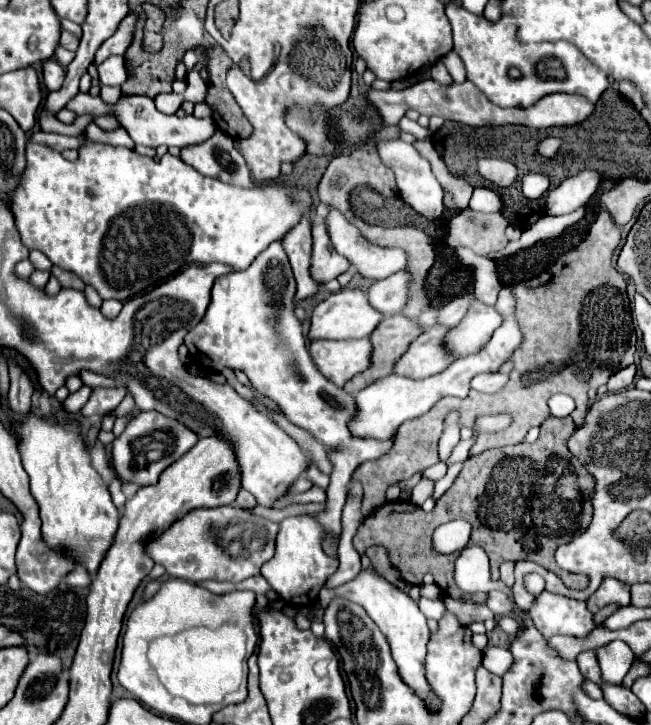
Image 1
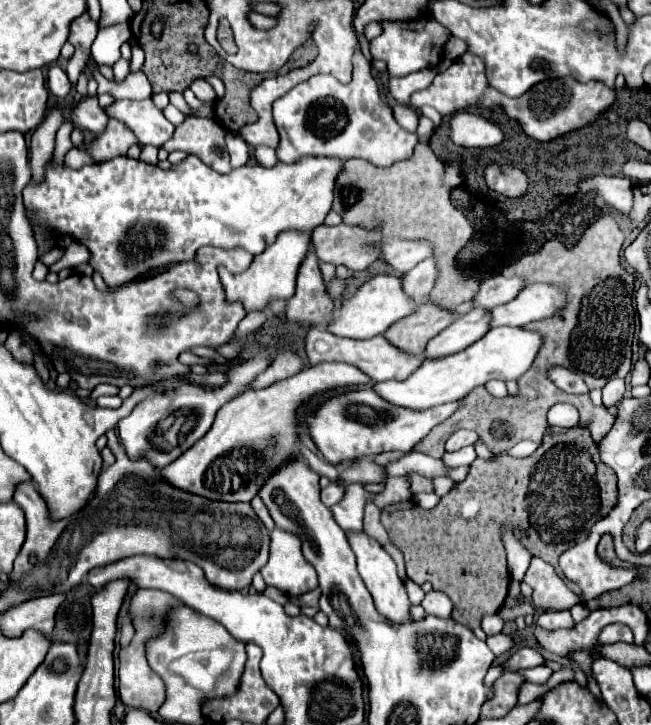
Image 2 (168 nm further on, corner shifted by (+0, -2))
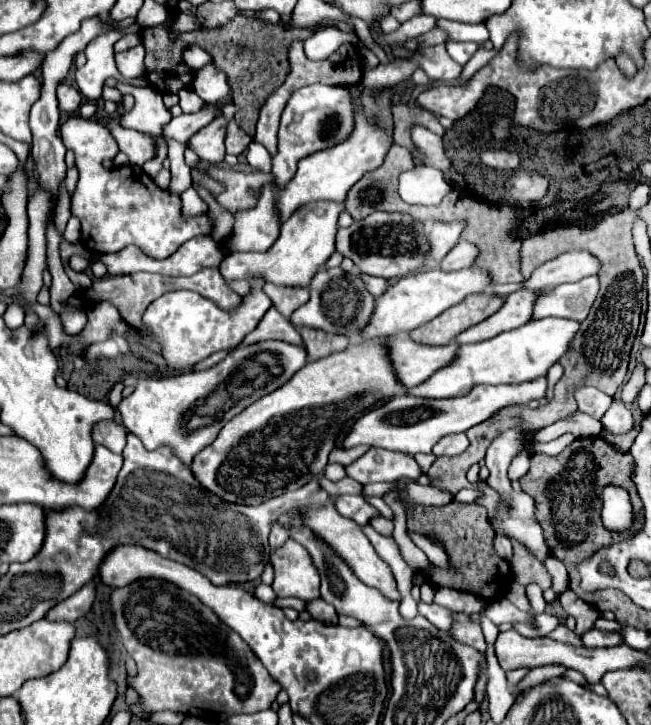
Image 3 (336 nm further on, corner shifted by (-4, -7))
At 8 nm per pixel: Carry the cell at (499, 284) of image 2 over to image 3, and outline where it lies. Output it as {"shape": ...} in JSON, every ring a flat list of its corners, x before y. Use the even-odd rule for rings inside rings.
{"shape":[[568,251,532,271,532,275,524,281,522,289,526,291,542,291,546,287,556,287,560,283,570,283,584,279,588,275,596,275,598,261,586,251]]}

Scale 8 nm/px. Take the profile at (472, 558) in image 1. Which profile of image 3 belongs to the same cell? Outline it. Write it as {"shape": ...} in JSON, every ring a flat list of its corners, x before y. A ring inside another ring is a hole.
{"shape":[[549,588,543,592,544,599,547,603,545,612,556,616,560,623,565,623,568,614,561,606,559,600,556,599,554,591]]}

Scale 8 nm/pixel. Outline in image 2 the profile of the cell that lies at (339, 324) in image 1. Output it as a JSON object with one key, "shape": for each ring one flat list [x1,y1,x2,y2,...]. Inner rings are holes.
{"shape":[[392,274,374,276,372,280,362,284,360,290,354,296,350,296,342,304,340,312,334,316,334,320,328,326,328,330,332,334,336,334,336,336,364,340,364,338,372,338,372,336,384,334,392,324,396,324,398,320,406,318,416,308,418,308,418,304,412,302,410,296,402,290,402,278,400,276,392,276]]}

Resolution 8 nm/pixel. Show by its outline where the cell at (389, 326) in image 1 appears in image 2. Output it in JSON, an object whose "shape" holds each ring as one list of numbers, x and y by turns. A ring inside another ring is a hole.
{"shape":[[430,302,420,306,416,314,410,314,408,318,396,322,392,328,384,332,384,336,408,354,422,354,426,350,428,340,440,334,456,318,458,314,454,314,452,310]]}

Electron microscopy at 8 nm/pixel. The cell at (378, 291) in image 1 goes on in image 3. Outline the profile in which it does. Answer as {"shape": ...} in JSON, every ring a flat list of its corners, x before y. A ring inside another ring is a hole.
{"shape":[[460,241,442,261,440,261,440,271,460,271,460,269,466,269,474,263,478,255,478,249,476,245,468,243,468,241]]}

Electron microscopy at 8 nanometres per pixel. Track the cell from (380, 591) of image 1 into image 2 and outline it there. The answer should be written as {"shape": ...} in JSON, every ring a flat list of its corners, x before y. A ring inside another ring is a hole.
{"shape":[[346,532,346,538,348,538,350,546,354,548,354,554,358,558,358,572,360,572,368,592,372,594,378,612,384,614,390,622,408,622,410,620,410,614,408,614,410,600,404,590,404,582,396,574,394,560,382,550,382,546,374,538,370,538,364,532]]}

